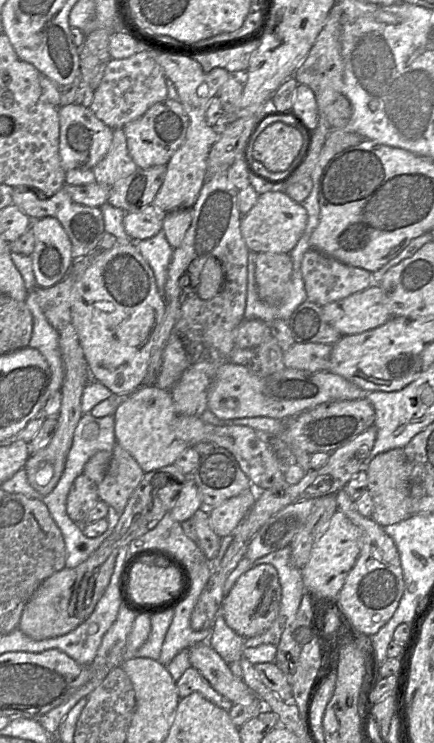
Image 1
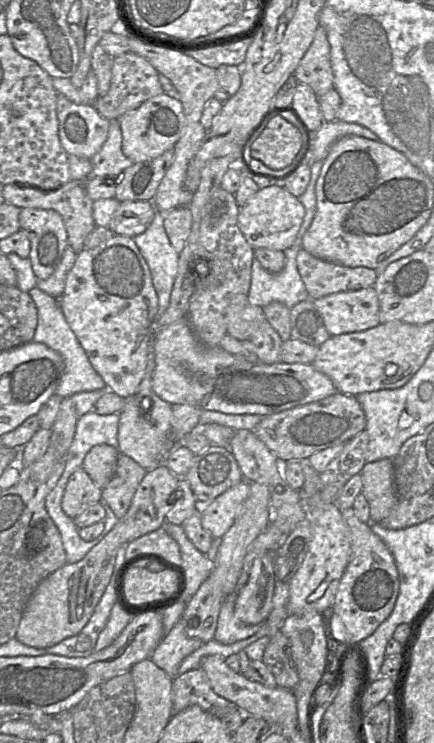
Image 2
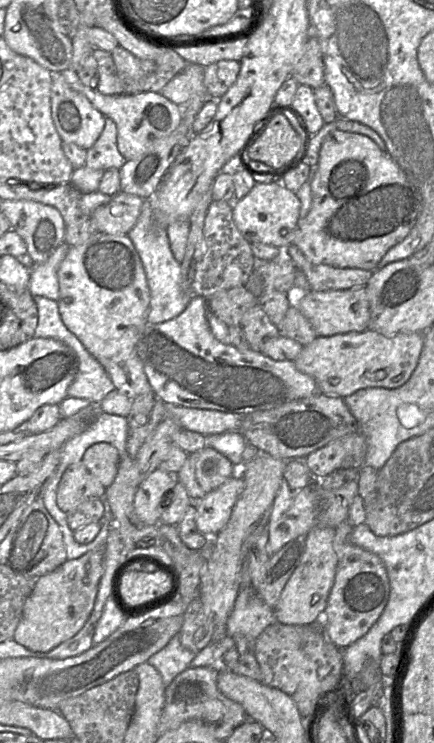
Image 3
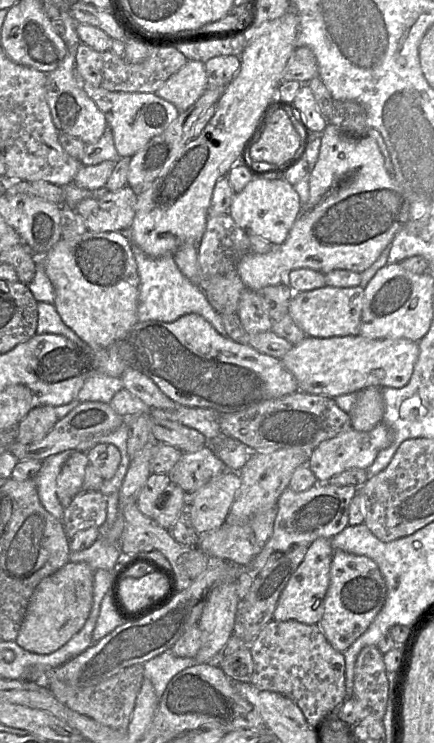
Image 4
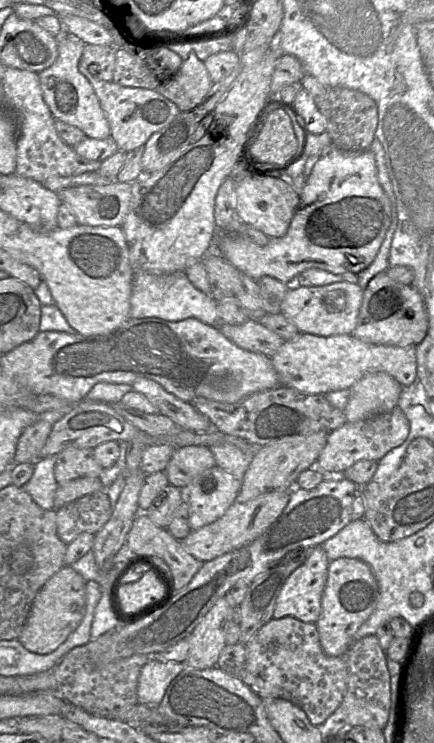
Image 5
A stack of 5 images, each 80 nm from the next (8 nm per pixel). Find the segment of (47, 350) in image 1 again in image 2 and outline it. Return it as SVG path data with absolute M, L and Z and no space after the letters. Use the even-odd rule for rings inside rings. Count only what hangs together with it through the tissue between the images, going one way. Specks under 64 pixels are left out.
M37 286L28 291L28 293L33 299L38 312L37 327L32 341L45 344L58 352L64 361L64 372L61 381L55 390L55 395L65 398L80 392L106 389L104 380L92 367L86 352L67 324L59 300L46 294Z

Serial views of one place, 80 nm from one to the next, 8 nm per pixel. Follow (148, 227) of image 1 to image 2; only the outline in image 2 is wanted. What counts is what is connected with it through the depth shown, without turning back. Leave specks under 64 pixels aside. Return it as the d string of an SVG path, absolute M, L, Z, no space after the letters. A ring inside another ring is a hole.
M123 201L114 212L108 228L114 235L135 237L142 234L155 216L151 201Z

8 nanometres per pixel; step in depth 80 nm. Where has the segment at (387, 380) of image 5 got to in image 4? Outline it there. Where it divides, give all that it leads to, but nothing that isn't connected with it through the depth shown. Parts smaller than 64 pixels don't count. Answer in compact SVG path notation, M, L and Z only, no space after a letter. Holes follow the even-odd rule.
M370 386L359 392L354 408L349 413L352 428L366 432L382 422L385 405L381 388Z

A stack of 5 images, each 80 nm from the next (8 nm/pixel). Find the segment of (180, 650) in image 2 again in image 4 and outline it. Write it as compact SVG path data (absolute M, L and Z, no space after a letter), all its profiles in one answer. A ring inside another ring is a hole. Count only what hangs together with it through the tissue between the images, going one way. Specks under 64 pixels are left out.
M170 648L143 664L144 677L151 681L155 694L160 699L172 678L193 665L194 658L177 657Z

